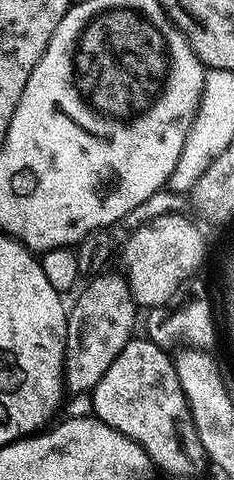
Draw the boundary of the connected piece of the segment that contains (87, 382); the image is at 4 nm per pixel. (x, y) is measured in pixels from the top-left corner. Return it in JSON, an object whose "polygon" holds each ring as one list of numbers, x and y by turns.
{"polygon":[[102,273,86,288,81,288,82,296,69,308,66,320,66,369,65,384,74,391,93,392,94,386,108,373,108,365,116,361,120,349,130,342,134,331,134,318,139,308,130,291,130,280,125,274]]}

